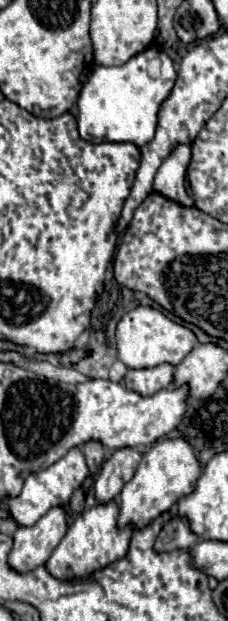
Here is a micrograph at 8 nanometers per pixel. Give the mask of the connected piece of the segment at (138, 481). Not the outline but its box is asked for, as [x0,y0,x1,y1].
[118,438,200,528]

